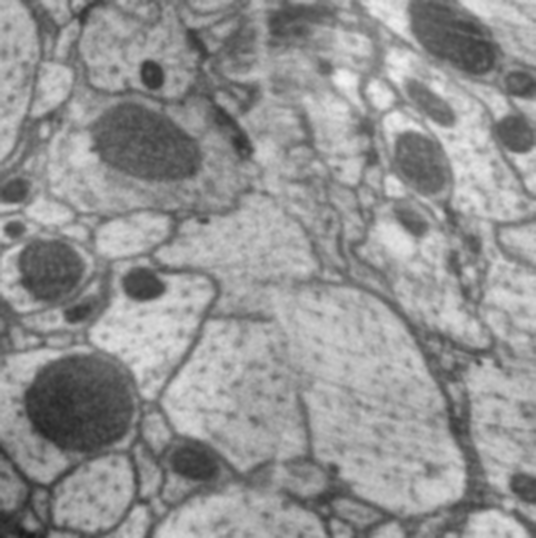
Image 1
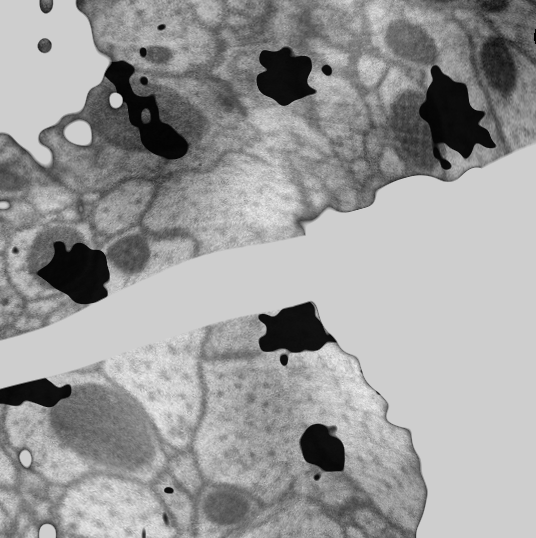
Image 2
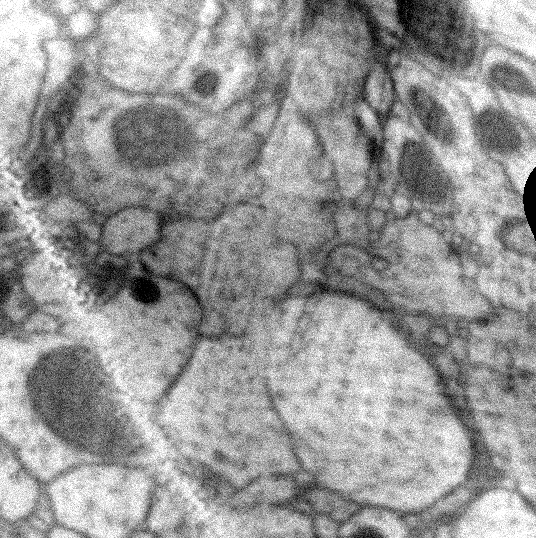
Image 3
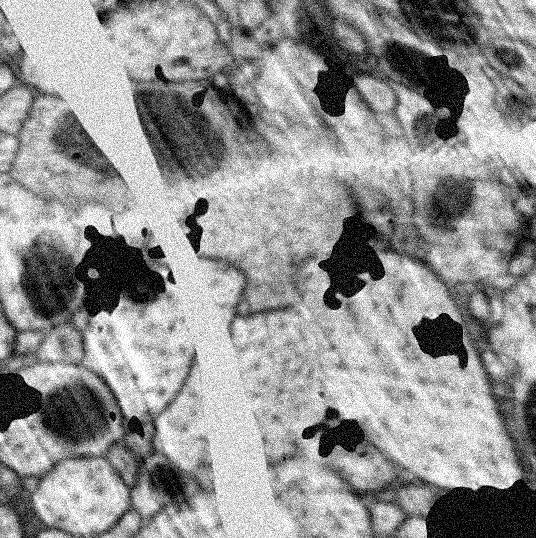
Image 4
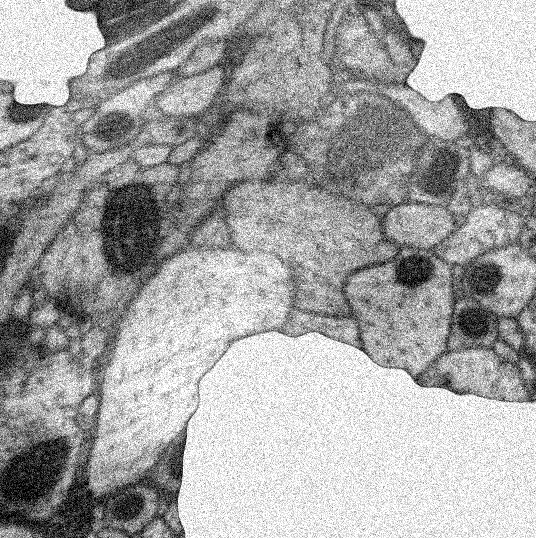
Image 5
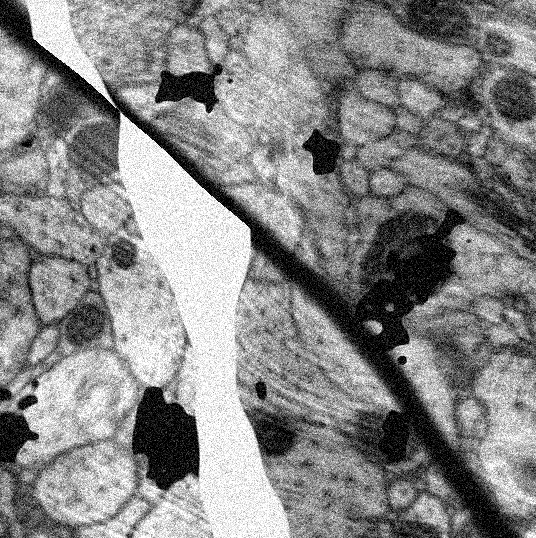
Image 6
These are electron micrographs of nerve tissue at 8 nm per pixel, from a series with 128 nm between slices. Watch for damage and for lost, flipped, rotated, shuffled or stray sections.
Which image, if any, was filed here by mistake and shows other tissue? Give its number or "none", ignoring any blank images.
none

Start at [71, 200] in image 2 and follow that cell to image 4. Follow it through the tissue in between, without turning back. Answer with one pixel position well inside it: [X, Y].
[2, 189]

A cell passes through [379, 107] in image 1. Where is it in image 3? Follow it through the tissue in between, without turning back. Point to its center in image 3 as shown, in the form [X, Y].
[381, 88]

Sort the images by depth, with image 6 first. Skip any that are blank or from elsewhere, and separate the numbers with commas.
6, 5, 4, 2, 1, 3

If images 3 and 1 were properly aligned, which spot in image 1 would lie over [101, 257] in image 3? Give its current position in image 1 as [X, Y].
[103, 265]

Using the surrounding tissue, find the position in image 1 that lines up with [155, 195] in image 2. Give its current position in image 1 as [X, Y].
[164, 230]

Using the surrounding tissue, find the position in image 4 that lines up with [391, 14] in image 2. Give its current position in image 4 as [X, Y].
[403, 47]

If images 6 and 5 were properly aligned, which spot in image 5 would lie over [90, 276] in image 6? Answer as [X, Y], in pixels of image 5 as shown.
[464, 281]

